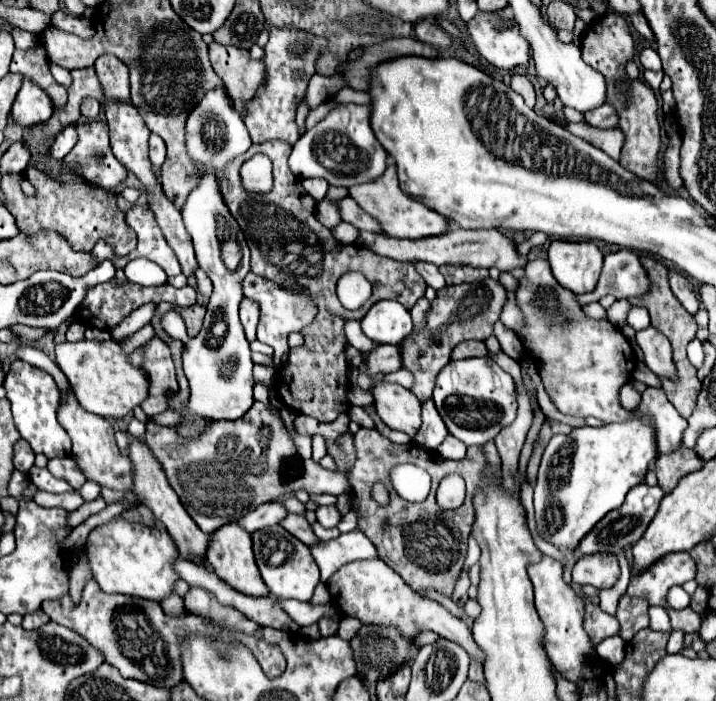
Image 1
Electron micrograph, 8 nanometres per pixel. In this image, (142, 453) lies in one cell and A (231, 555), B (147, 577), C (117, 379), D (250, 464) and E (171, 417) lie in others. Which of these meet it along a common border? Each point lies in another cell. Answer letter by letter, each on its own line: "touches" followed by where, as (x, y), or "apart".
A: touches (207, 547)
B: touches (171, 537)
C: apart
D: touches (174, 489)
E: apart

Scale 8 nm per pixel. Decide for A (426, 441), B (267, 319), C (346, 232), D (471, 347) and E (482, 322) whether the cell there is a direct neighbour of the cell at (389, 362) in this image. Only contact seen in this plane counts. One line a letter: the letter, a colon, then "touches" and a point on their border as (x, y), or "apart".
A: apart
B: apart
C: apart
D: apart
E: touches (400, 356)

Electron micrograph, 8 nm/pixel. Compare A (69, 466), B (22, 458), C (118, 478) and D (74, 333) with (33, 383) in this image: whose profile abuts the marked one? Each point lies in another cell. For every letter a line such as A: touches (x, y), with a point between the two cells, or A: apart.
A: touches (60, 457)
B: touches (29, 444)
C: touches (64, 428)
D: apart

